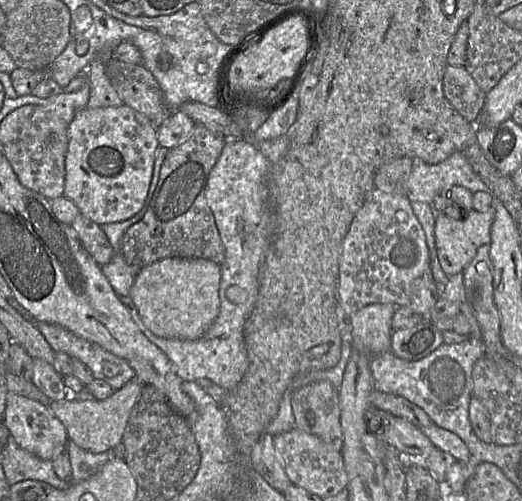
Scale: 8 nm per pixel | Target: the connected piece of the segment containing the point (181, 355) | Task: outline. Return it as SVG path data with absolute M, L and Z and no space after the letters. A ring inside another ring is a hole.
M251 137L226 139L222 153L209 174L205 196L207 204L214 215L216 226L224 246L224 260L220 264L219 313L206 333L196 340L158 337L144 325L130 296L123 297L122 295L118 295L140 331L166 355L172 363L175 373L182 381L196 381L200 378L206 378L228 391L238 385L247 370L248 357L243 330L246 320L257 300L260 270L268 252L271 238L273 237L273 215L270 210L266 187L266 176L270 169L270 163L257 149L256 144L251 140Z

